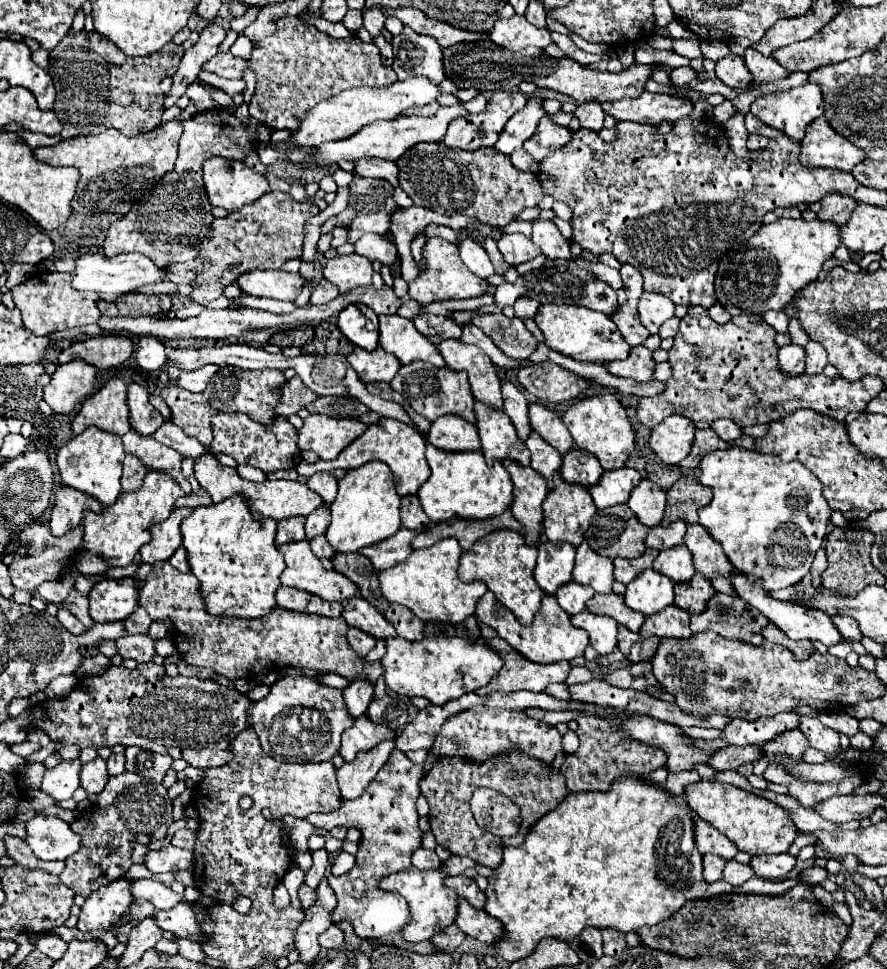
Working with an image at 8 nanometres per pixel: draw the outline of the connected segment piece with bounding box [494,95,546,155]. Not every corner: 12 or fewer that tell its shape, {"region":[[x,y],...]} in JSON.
{"region":[[534,95],[500,133],[496,149],[510,155],[520,149],[546,115]]}

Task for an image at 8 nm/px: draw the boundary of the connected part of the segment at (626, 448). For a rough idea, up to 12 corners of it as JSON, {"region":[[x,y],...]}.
{"region":[[612,393],[580,399],[562,421],[576,447],[620,469],[636,431]]}

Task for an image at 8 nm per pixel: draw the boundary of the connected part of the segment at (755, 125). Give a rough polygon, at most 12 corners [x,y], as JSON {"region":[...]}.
{"region":[[752,113],[744,117],[748,133],[758,133],[770,139],[782,135],[778,129],[768,129]]}

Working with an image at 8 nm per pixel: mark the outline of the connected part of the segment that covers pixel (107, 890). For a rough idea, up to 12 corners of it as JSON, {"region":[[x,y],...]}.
{"region":[[130,879],[94,891],[78,929],[110,929],[134,901]]}

